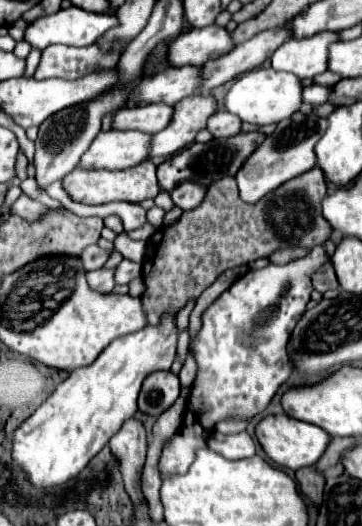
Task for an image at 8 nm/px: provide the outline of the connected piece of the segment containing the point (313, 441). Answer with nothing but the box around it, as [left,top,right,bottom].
[255,415,331,471]

